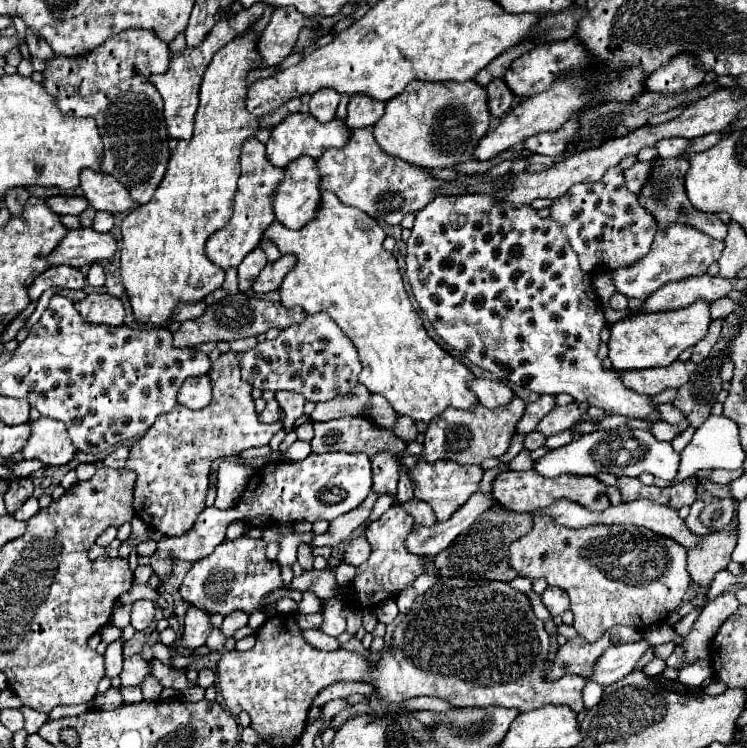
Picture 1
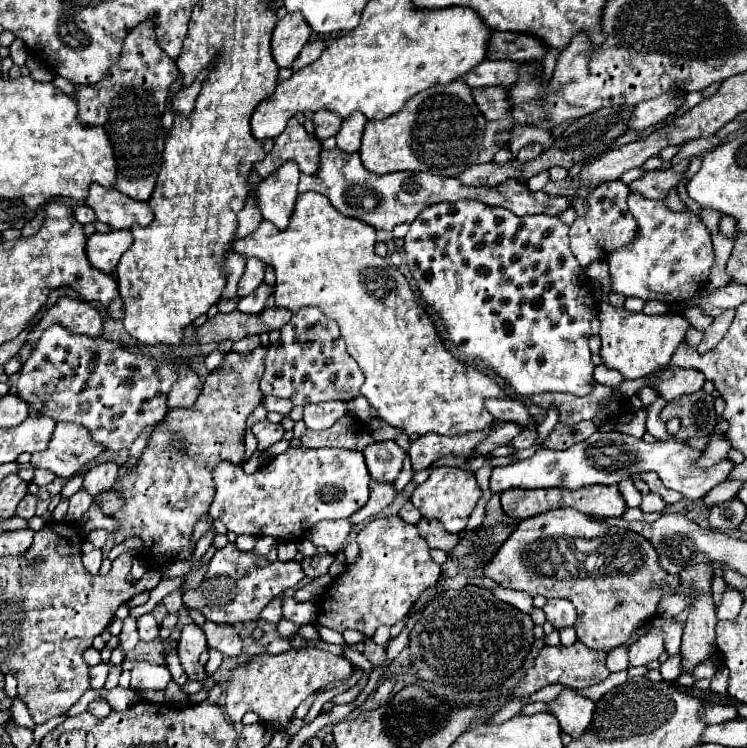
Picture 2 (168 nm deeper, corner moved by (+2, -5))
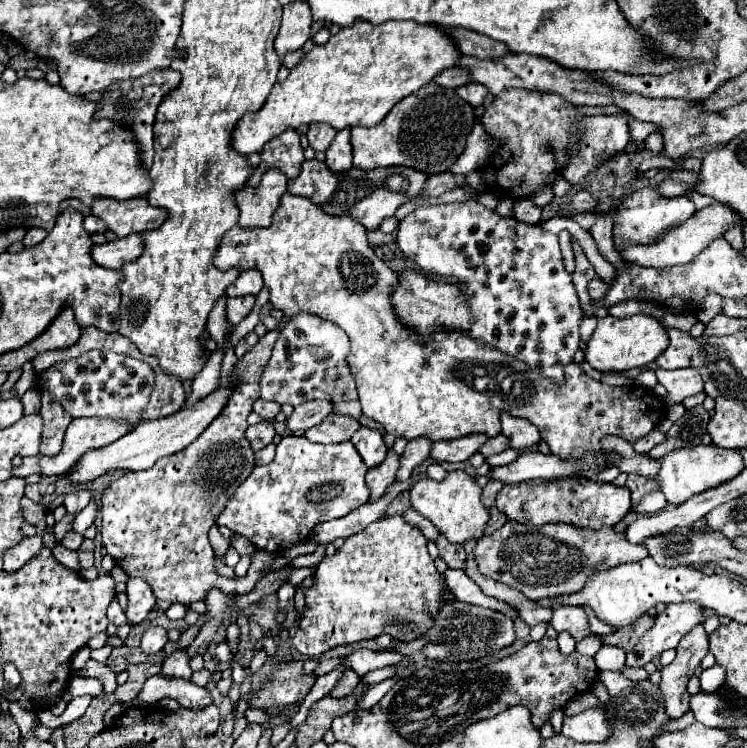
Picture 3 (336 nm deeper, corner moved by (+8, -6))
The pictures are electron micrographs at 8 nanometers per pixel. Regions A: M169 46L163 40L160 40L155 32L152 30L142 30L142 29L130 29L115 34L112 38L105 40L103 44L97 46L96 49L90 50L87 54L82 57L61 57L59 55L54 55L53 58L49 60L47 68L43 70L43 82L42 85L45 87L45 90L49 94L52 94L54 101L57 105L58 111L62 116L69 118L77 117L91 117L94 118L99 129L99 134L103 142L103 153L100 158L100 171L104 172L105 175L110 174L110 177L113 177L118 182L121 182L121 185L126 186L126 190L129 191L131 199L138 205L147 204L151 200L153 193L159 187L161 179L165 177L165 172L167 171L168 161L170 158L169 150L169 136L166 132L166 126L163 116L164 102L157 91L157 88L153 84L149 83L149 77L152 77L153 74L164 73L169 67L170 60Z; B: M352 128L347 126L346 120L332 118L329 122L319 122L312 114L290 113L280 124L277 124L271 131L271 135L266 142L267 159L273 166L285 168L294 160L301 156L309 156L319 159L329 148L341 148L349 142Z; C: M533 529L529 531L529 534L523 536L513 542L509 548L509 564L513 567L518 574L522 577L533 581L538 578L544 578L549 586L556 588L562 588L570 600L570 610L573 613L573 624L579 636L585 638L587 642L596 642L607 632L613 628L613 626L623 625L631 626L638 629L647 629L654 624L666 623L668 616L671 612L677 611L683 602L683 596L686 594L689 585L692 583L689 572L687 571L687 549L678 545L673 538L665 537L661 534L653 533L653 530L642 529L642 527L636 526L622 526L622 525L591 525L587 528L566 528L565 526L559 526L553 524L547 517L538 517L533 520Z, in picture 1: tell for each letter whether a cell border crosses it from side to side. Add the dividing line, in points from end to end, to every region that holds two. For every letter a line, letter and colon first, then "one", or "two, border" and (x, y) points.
A: one
B: one
C: one

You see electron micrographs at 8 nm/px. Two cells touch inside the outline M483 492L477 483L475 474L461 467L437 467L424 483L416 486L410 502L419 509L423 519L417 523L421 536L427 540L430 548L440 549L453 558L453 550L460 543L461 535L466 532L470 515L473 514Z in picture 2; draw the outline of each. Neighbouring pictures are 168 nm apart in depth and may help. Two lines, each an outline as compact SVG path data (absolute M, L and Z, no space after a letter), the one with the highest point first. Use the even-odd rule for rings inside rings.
M437 467L424 483L416 486L410 497L410 502L419 509L421 515L427 520L437 520L443 524L449 533L462 535L470 515L473 514L483 492L477 483L475 474L461 467Z
M420 519L416 527L419 528L421 536L427 540L430 548L440 549L453 558L453 550L460 543L461 535L449 533L443 524L437 520Z

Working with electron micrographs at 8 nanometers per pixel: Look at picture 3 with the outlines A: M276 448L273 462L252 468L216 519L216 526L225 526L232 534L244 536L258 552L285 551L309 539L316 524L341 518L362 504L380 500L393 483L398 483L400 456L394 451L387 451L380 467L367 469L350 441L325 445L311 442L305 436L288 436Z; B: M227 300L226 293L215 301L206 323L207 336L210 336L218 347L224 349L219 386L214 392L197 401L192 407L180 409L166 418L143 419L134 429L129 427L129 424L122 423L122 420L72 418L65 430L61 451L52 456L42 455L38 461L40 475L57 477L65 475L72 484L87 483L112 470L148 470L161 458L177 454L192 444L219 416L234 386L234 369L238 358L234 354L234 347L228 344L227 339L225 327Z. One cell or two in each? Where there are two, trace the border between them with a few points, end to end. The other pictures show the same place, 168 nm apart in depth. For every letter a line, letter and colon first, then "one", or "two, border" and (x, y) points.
A: two, border (368, 469), (365, 474), (365, 482), (369, 488), (368, 502)
B: two, border (132, 429), (103, 447), (87, 451), (65, 475)

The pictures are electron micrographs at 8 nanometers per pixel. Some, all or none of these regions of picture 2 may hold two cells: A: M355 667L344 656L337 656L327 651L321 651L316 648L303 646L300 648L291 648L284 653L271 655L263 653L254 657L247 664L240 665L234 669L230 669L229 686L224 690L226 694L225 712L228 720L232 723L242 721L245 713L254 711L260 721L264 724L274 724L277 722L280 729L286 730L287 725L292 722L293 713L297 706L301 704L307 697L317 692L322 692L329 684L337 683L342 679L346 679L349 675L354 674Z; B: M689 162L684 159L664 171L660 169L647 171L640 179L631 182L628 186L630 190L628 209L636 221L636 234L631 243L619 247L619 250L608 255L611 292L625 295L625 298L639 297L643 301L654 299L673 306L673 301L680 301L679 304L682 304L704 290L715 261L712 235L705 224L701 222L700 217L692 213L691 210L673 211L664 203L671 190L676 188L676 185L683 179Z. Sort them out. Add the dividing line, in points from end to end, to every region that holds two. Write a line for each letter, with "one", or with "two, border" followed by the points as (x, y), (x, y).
A: one
B: two, border (630, 192), (638, 192), (648, 198), (663, 200)

